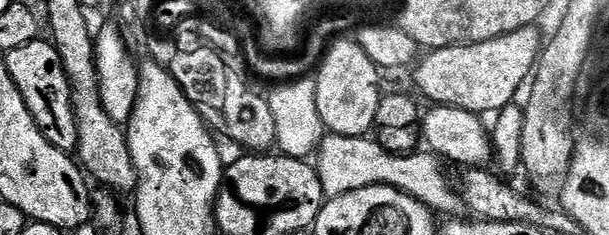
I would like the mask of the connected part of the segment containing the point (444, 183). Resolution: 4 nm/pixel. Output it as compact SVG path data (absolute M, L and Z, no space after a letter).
M326 133L316 152L316 170L323 196L326 199L335 199L344 193L352 193L365 187L395 187L420 200L439 216L461 216L464 211L462 196L455 188L454 191L450 188L450 179L442 168L443 160L433 153L418 154L393 155L388 149L381 147L374 137Z

